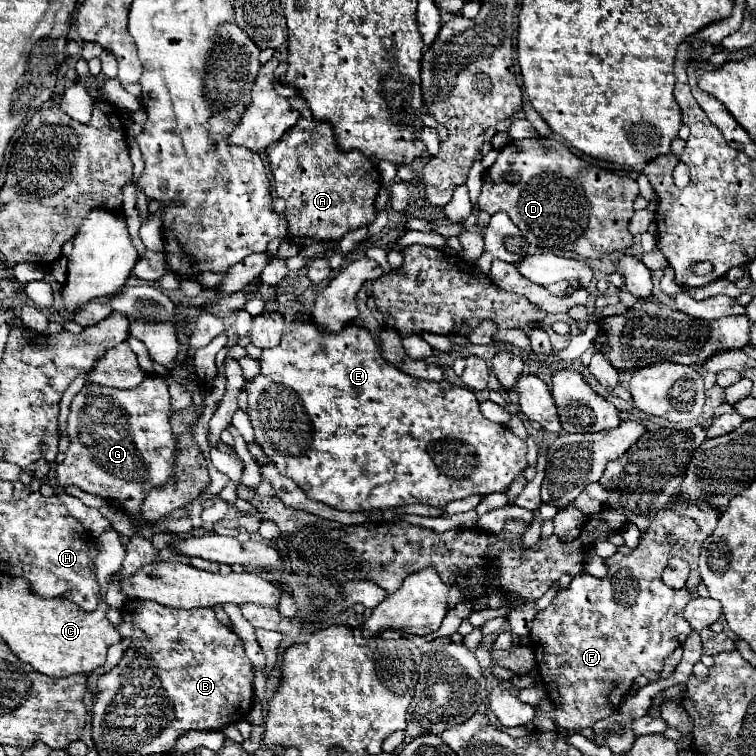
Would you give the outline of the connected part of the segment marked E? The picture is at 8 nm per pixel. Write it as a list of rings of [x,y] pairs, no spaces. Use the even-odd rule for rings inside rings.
[[[312,320],[300,322],[292,332],[282,336],[282,342],[276,348],[264,348],[260,356],[260,374],[252,378],[246,384],[248,392],[248,416],[254,426],[254,436],[260,448],[268,454],[268,458],[274,462],[274,466],[280,470],[280,474],[286,474],[292,478],[308,498],[316,502],[324,502],[336,510],[344,512],[368,512],[368,510],[382,510],[382,508],[394,508],[394,506],[406,506],[406,504],[428,504],[436,508],[444,508],[452,500],[462,500],[468,496],[486,496],[494,492],[504,492],[512,480],[528,466],[526,462],[526,442],[520,440],[514,432],[510,432],[506,426],[490,422],[480,412],[480,402],[476,400],[474,392],[468,388],[452,386],[448,382],[428,382],[418,380],[410,374],[404,374],[402,370],[394,368],[390,362],[382,358],[382,352],[378,348],[376,338],[368,328],[348,324],[346,330],[338,334],[322,332]]]

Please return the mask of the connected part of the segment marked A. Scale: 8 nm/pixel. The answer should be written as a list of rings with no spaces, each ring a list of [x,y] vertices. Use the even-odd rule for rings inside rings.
[[[312,118],[312,128],[300,128],[298,124],[286,130],[286,134],[266,148],[266,158],[274,172],[276,194],[286,200],[284,216],[288,218],[290,236],[292,238],[312,238],[316,242],[322,240],[340,240],[346,232],[356,230],[364,224],[372,224],[376,218],[374,200],[380,190],[380,172],[378,168],[358,150],[342,150],[334,138],[334,128],[326,120]]]

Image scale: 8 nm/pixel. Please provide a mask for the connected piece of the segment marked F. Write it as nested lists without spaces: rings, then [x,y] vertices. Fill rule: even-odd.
[[[676,500],[672,504],[666,504],[662,510],[658,510],[634,550],[628,554],[616,552],[614,556],[606,558],[608,576],[574,576],[570,586],[560,590],[552,598],[550,606],[536,614],[530,628],[530,646],[536,654],[546,694],[556,708],[554,718],[558,726],[578,732],[582,728],[592,728],[598,720],[610,716],[614,710],[618,710],[626,692],[632,688],[632,682],[638,676],[646,676],[648,672],[662,672],[666,658],[690,636],[692,628],[684,618],[684,608],[692,598],[698,596],[696,586],[702,582],[702,576],[698,572],[700,548],[702,542],[714,532],[718,518],[720,512],[714,510],[708,500]],[[678,552],[684,554],[690,564],[688,584],[682,590],[674,590],[662,582],[662,572],[668,560],[672,556],[678,556]]]

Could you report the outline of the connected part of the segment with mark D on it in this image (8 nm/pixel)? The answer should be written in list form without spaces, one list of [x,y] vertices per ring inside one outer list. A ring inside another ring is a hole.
[[[550,138],[510,140],[500,152],[498,160],[484,174],[484,188],[478,198],[480,210],[488,214],[506,212],[510,220],[522,230],[524,238],[532,246],[542,246],[560,252],[574,252],[580,258],[600,258],[610,252],[626,250],[632,244],[628,232],[628,220],[634,214],[632,202],[638,196],[638,184],[630,176],[620,176],[612,170],[604,170],[588,164],[580,156],[572,154],[562,142]],[[506,176],[518,176],[516,182],[508,182]]]

